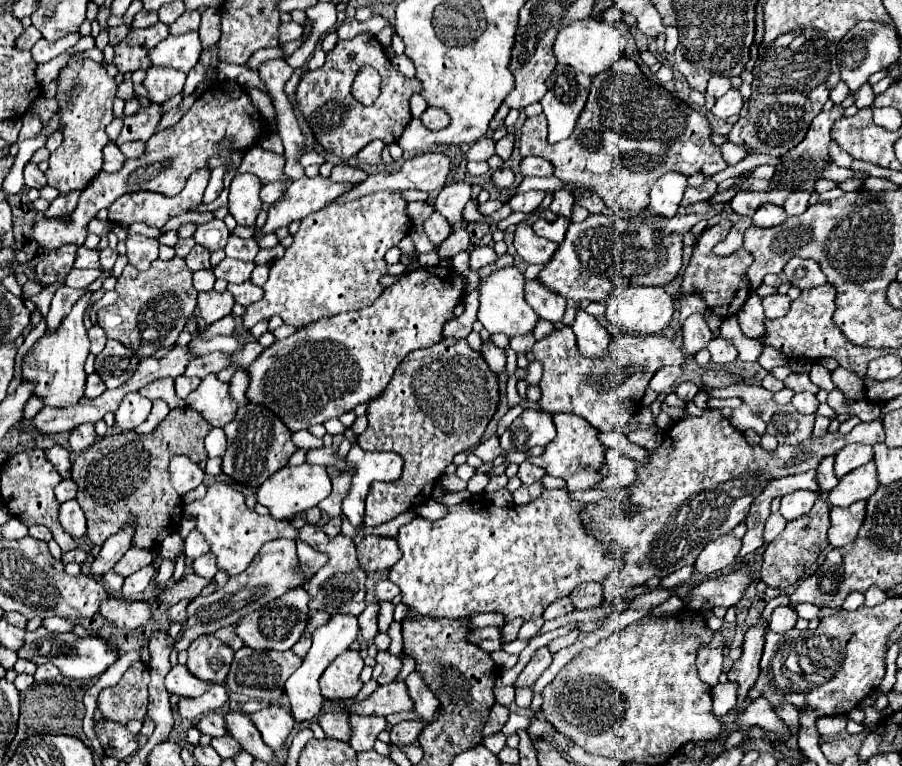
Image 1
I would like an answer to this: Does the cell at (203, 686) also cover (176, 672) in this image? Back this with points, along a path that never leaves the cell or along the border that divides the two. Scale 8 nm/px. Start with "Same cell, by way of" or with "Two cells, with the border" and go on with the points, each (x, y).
Same cell, by way of (189, 685)

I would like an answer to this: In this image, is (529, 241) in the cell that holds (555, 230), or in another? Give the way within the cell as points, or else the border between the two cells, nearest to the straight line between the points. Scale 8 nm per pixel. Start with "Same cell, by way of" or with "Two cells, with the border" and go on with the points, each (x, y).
Two cells, with the border (531, 227), (534, 230), (534, 233), (538, 235), (538, 237), (548, 239), (548, 241), (553, 241), (554, 243), (559, 244)

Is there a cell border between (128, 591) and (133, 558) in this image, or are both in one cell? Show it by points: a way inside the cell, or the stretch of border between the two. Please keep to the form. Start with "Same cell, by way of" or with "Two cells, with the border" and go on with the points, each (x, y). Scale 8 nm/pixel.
Two cells, with the border (125, 578), (129, 577), (132, 573), (135, 573), (136, 571), (143, 569), (144, 567), (146, 567), (146, 565), (153, 564)

